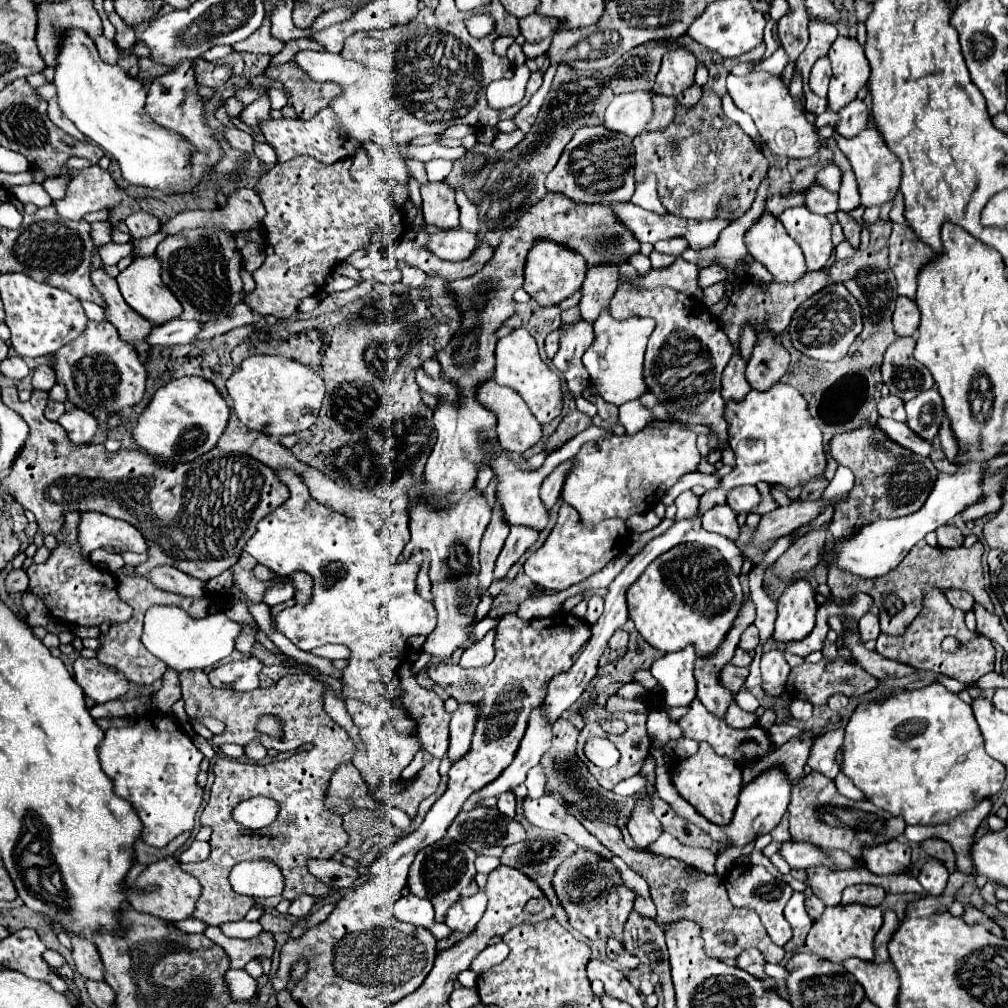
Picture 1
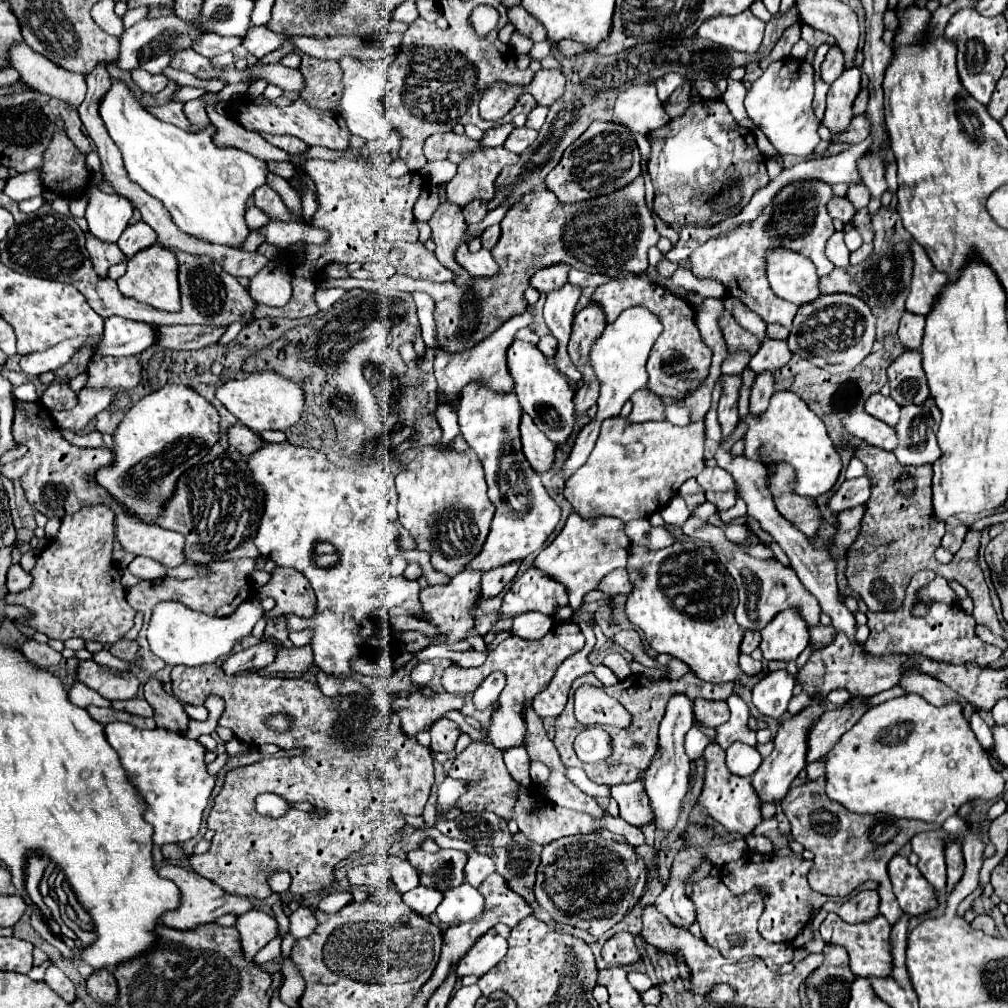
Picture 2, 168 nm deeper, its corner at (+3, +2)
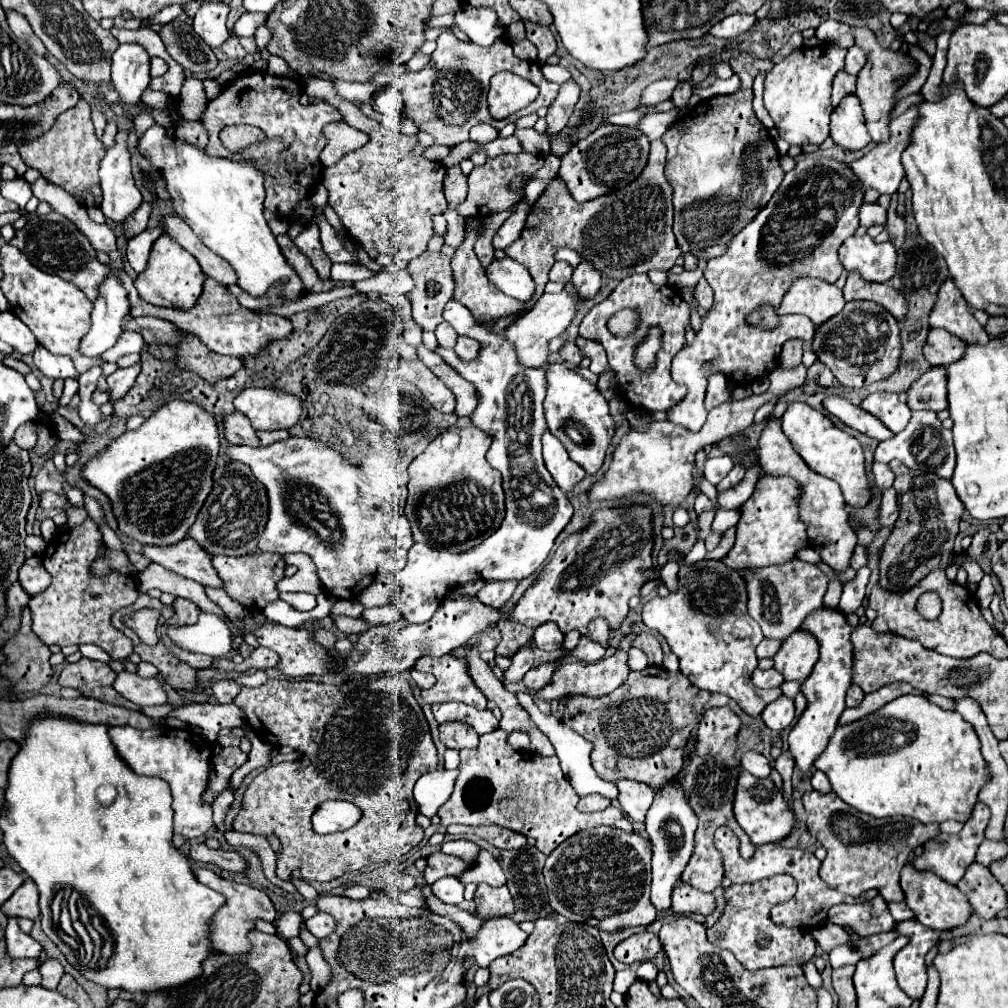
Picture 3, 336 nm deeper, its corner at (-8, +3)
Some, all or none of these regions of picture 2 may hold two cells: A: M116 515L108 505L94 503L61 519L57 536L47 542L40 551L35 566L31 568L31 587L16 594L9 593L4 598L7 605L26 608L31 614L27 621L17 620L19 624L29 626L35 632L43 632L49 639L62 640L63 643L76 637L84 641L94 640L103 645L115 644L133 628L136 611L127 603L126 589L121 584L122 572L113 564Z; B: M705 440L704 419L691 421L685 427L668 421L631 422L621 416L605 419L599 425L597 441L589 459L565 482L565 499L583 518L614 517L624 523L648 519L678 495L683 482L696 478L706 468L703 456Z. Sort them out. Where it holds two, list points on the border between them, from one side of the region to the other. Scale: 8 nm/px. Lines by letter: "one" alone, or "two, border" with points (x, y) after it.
A: one
B: one

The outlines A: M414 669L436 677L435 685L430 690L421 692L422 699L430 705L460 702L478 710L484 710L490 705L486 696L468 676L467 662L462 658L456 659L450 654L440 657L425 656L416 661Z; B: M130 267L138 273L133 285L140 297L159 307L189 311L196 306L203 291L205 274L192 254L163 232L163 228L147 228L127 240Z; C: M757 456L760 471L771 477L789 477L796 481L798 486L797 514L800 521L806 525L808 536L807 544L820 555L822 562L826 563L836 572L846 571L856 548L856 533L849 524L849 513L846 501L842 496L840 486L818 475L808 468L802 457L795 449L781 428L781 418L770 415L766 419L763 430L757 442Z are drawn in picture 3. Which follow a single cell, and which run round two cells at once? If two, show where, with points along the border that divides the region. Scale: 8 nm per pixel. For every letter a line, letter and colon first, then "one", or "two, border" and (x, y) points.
A: one
B: two, border (164, 233), (152, 244), (146, 265), (138, 273)
C: one

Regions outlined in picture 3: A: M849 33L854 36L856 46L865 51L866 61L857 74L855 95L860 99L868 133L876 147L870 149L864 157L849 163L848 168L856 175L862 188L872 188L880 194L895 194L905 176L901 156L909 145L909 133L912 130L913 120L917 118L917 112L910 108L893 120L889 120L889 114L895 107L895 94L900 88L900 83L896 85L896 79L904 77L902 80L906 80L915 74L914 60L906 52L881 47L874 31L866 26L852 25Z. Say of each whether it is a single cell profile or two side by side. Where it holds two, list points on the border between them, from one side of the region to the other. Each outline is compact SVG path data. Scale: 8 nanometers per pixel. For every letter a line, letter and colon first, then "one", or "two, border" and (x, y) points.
A: two, border (889, 120), (888, 137), (875, 143)

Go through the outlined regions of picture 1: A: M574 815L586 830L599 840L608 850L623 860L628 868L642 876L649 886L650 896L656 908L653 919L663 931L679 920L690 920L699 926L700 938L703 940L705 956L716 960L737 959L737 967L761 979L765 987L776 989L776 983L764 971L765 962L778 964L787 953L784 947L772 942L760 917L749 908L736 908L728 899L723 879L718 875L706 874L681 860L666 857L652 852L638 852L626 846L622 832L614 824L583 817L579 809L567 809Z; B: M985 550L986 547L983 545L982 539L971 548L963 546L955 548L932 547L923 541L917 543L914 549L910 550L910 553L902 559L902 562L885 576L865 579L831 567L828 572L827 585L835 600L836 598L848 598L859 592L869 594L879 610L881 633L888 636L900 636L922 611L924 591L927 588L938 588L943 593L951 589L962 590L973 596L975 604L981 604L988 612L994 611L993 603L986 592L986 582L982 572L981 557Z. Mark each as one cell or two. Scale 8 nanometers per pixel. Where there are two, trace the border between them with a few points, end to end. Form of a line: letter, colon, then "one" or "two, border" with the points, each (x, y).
A: two, border (737, 958), (745, 949), (755, 947), (762, 954), (765, 961)
B: one

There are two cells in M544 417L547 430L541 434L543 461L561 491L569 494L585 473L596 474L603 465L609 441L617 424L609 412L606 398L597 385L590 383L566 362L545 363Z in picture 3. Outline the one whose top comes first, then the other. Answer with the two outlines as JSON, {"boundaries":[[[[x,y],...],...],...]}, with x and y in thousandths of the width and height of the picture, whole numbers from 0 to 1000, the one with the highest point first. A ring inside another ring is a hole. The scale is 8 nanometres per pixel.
{"boundaries":[[[[562,359],[541,360],[540,414],[543,427],[556,437],[563,447],[565,455],[575,461],[580,469],[591,470],[598,461],[599,452],[604,445],[604,438],[612,421],[604,409],[601,395],[595,391],[592,382],[585,380]]],[[[545,427],[537,431],[537,440],[542,465],[553,479],[553,483],[563,491],[580,473],[579,465],[565,455],[560,441],[557,441],[556,437],[549,434]]]]}

